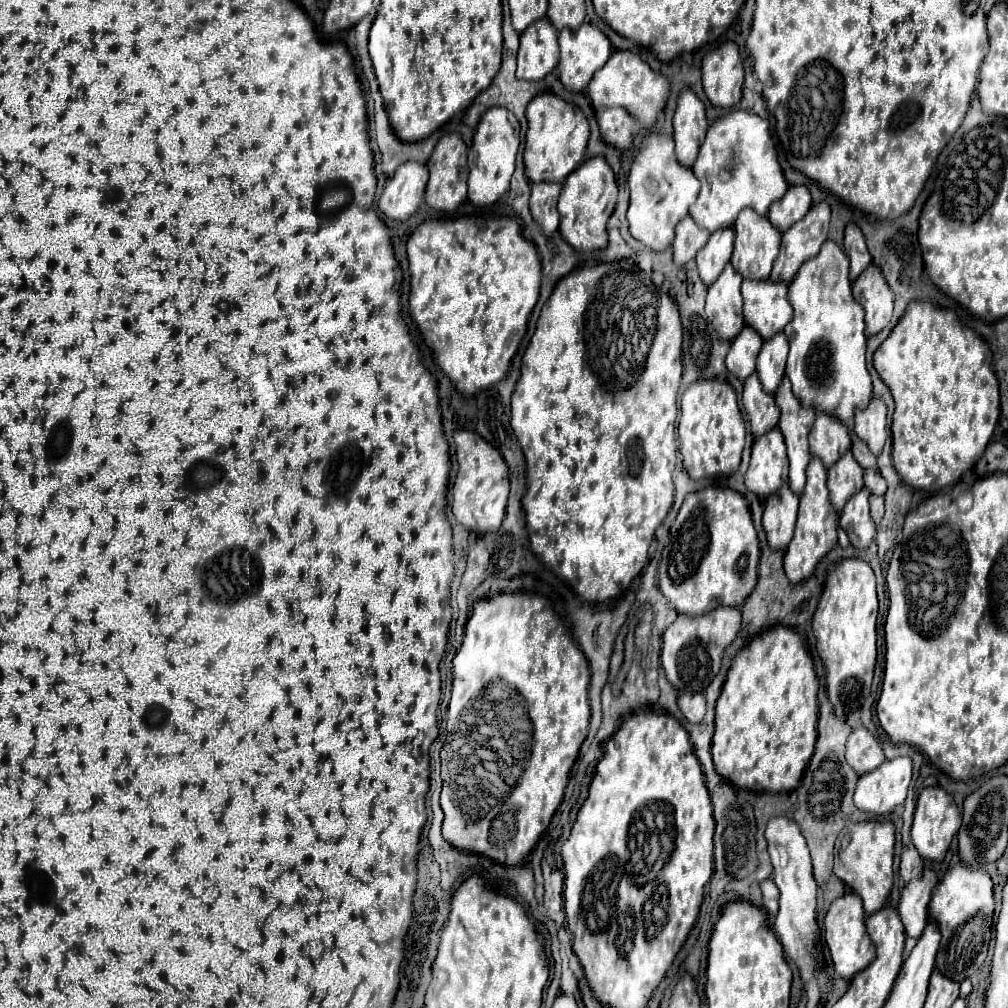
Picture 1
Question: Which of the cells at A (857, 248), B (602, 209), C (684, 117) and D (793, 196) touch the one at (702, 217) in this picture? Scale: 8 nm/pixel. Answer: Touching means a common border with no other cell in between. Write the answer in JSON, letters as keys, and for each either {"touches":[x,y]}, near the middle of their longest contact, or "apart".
{"A":"apart","B":"apart","C":{"touches":[700,145]},"D":{"touches":[776,198]}}

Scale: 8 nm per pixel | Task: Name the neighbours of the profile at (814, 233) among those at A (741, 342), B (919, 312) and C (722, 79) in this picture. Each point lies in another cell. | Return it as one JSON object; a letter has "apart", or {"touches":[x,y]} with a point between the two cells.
{"A":"apart","B":"apart","C":"apart"}

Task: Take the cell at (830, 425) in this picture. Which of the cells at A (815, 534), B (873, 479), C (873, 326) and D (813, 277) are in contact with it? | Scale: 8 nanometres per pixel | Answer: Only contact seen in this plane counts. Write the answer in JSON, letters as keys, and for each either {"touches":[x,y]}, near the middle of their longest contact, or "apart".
{"A":{"touches":[820,460]},"B":"apart","C":"apart","D":{"touches":[842,423]}}

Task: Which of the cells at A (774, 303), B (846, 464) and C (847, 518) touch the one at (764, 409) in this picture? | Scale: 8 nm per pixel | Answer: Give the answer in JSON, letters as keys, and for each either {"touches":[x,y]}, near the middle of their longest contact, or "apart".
{"A":"apart","B":"apart","C":"apart"}

